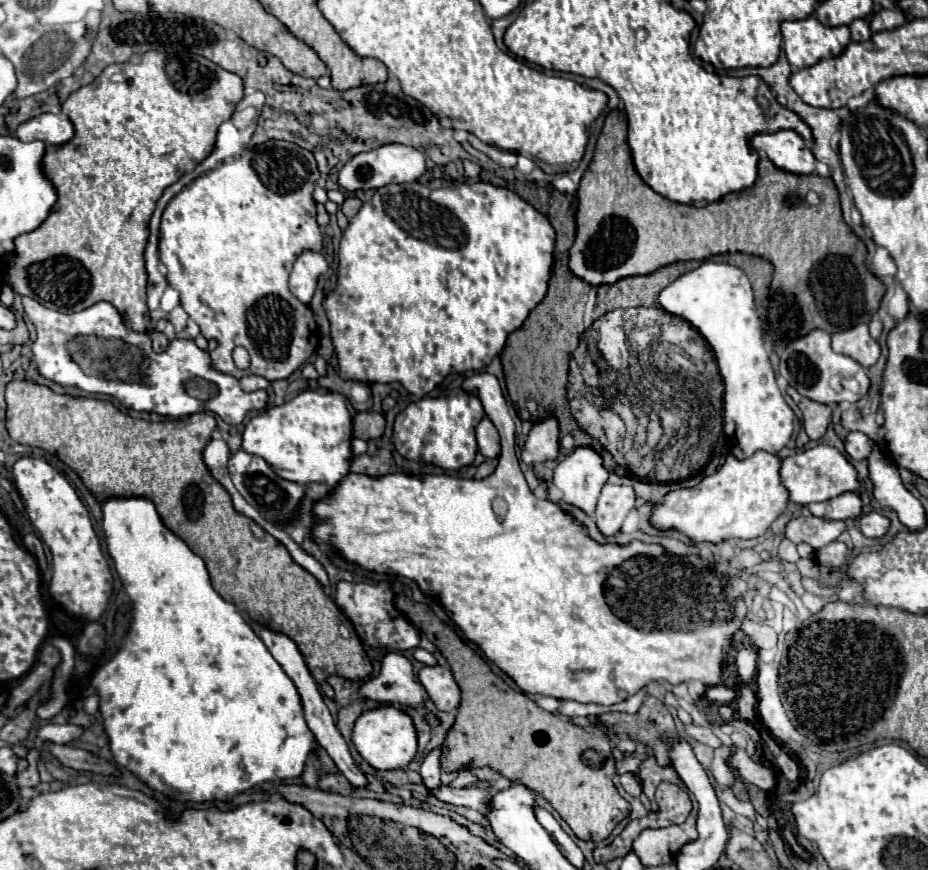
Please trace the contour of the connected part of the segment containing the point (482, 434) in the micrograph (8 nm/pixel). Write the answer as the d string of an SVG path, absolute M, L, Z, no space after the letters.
M484 416L476 428L476 440L478 440L478 450L486 458L498 458L500 454L500 438L494 428L494 424Z

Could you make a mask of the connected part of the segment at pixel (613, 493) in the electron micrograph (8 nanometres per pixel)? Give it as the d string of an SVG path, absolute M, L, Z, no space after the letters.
M606 484L602 488L602 494L598 498L598 506L594 512L594 520L600 532L606 536L612 536L614 532L618 532L626 514L634 508L634 502L636 502L636 492L632 486Z

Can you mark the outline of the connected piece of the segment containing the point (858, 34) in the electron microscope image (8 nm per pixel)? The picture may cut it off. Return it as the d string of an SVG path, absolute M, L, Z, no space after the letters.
M864 18L854 20L854 22L850 24L850 32L852 32L852 40L854 40L854 42L864 42L864 40L868 40L868 38L872 36L870 26L868 26L868 22L866 22Z

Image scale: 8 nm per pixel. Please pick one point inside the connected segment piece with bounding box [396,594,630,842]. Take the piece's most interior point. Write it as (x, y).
(497, 726)

